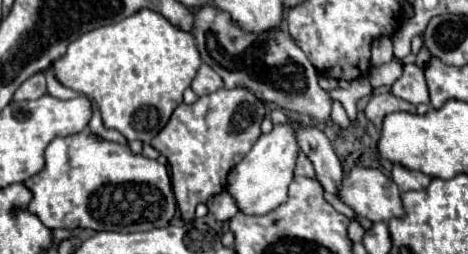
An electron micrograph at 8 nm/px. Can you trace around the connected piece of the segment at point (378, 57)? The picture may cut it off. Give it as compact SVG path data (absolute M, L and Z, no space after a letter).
M379 36L373 42L373 56L371 56L371 66L385 64L393 58L393 40L391 36Z

